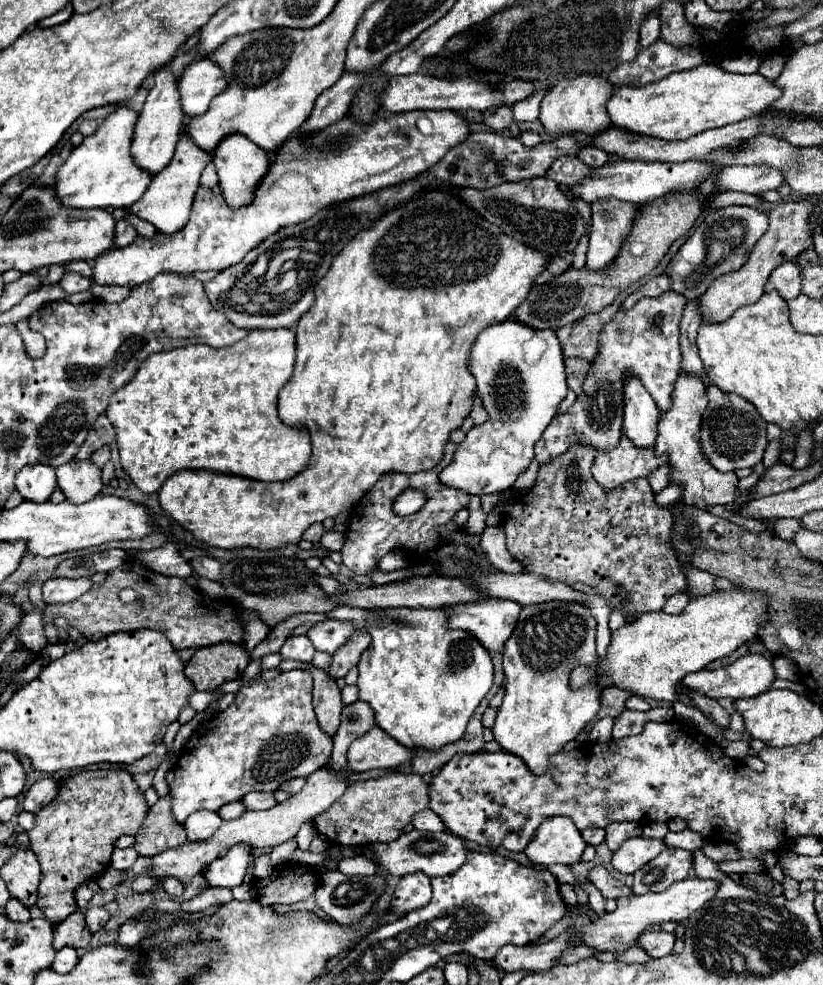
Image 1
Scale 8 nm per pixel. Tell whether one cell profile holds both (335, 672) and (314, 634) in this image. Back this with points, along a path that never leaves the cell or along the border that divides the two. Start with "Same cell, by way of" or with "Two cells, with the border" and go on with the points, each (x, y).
Two cells, with the border (332, 655), (334, 652), (338, 651), (338, 648), (341, 648), (353, 636), (355, 629), (365, 629)

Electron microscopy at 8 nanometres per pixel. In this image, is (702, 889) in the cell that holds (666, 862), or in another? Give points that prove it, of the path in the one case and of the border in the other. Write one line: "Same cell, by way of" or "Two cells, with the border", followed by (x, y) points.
Two cells, with the border (633, 894), (644, 895), (650, 892), (660, 893), (664, 890), (667, 890), (674, 882), (679, 882), (680, 880), (685, 880), (686, 878), (692, 876)

